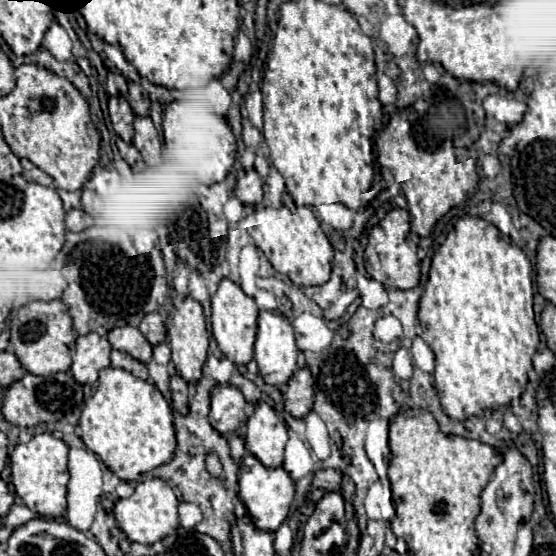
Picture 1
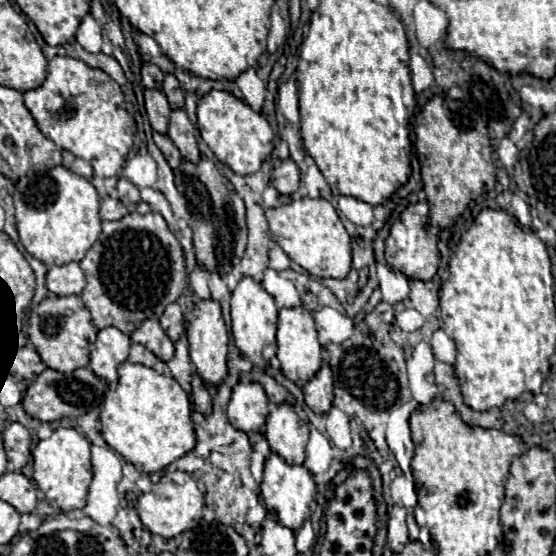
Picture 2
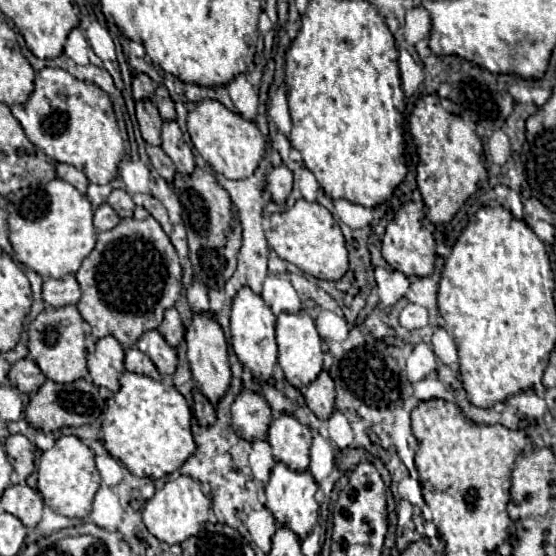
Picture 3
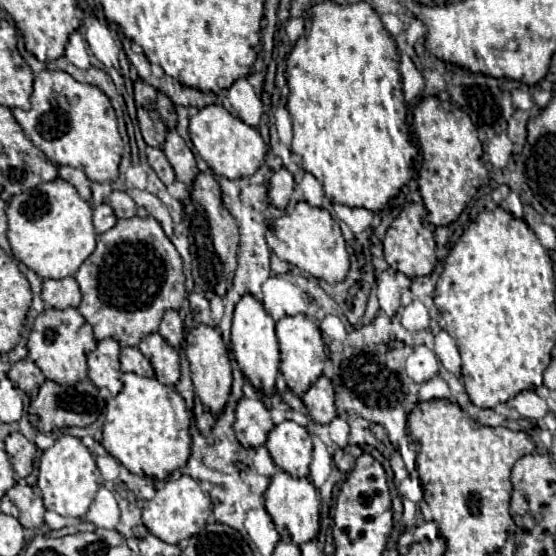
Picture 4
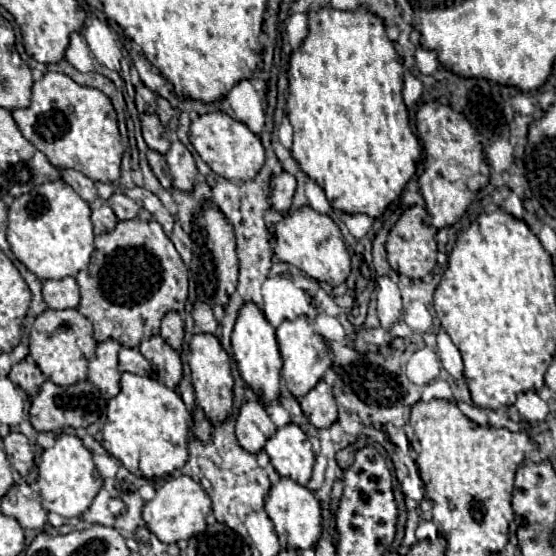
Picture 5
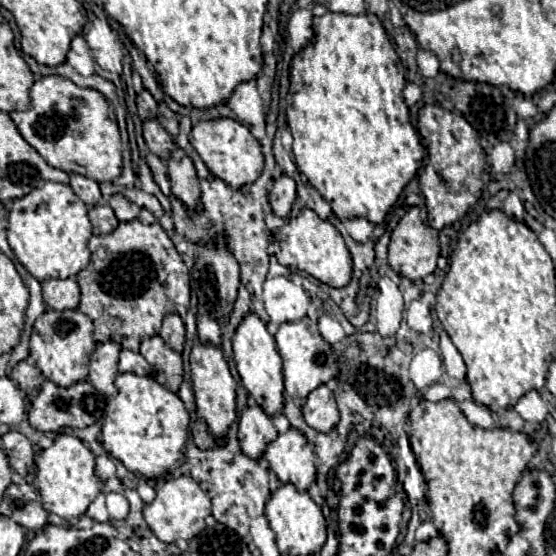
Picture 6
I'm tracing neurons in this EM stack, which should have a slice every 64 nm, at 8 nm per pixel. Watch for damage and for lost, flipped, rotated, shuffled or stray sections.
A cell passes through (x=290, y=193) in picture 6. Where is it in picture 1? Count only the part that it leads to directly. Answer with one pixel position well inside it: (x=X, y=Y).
(x=249, y=189)

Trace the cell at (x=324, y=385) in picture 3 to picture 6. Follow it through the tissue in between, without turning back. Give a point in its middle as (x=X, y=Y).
(x=320, y=412)

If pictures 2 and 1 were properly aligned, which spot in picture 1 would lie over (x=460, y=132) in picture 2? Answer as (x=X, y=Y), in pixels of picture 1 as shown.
(x=425, y=148)

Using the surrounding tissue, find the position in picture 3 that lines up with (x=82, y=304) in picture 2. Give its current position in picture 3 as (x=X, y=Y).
(x=80, y=313)

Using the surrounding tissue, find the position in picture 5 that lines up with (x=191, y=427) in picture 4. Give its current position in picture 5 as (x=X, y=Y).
(x=191, y=427)

